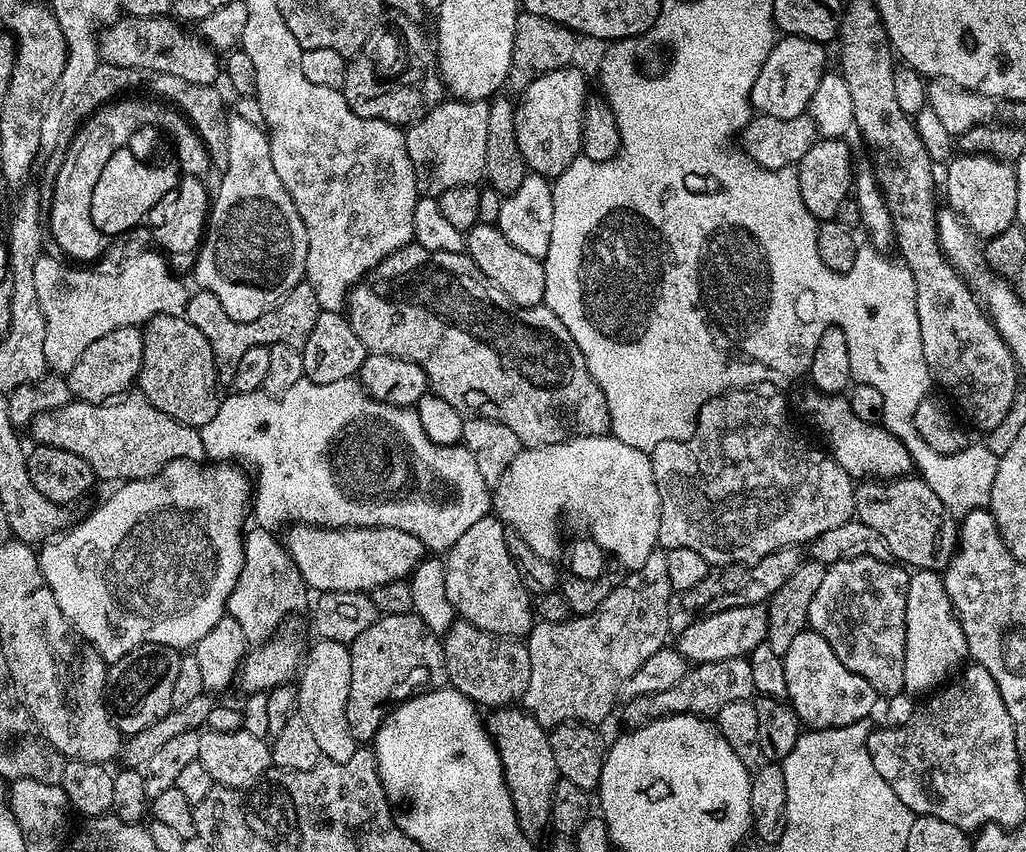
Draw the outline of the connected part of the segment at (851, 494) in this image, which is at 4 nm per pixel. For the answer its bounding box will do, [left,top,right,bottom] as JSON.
[651,384,856,566]

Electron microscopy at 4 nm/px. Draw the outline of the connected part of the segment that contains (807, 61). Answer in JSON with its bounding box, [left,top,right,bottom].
[752,36,829,118]

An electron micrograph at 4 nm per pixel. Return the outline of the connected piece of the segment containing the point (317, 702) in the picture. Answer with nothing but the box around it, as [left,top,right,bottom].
[296,639,358,762]

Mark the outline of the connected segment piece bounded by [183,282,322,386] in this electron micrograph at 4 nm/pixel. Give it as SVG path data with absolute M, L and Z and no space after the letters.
M306 282L296 284L266 314L254 318L250 322L238 322L222 310L222 302L214 298L214 294L196 290L189 295L188 305L183 317L194 326L198 326L202 338L210 342L210 350L214 354L216 378L221 385L231 385L234 370L238 370L238 361L242 354L250 350L250 346L267 346L285 344L303 349L306 338L310 338L310 330L314 330L314 322L318 322L318 314L322 309L318 306L318 298L314 298L314 290Z

